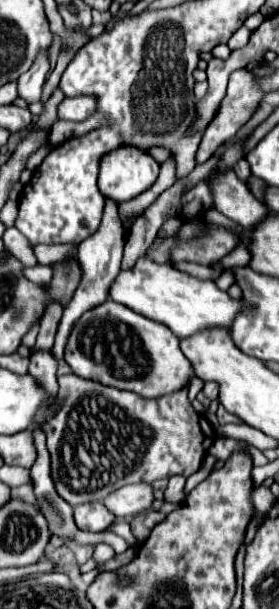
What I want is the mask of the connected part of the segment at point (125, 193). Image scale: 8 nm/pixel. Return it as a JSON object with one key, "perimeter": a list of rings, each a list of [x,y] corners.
{"perimeter":[[[121,147],[121,151],[111,151],[111,155],[103,157],[99,191],[121,205],[151,189],[157,177],[159,163],[149,153],[135,151],[135,147]]]}

